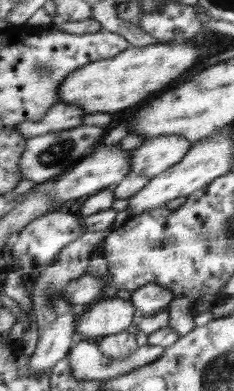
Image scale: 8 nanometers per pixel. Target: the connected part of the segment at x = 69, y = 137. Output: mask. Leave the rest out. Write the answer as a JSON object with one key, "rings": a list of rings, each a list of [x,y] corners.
{"rings":[[[80,125],[76,128],[27,138],[25,142],[26,150],[22,152],[22,156],[18,160],[18,170],[23,174],[24,179],[31,180],[37,184],[60,176],[85,157],[89,157],[96,150],[98,144],[102,142],[110,127]]]}

